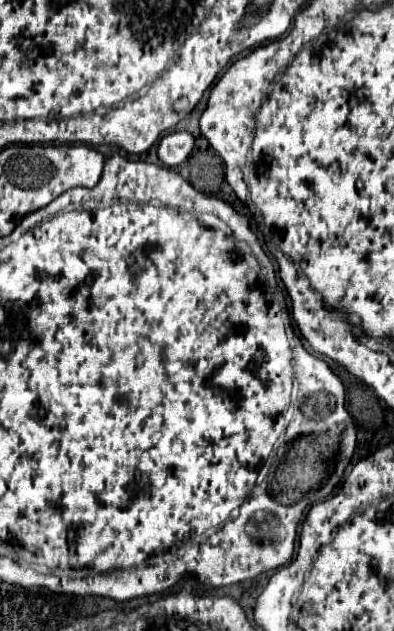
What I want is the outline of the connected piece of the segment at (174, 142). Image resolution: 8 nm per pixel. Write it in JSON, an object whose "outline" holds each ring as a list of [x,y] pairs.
{"outline":[[[174,132],[166,134],[158,144],[158,160],[164,166],[178,166],[182,160],[188,158],[190,150],[194,148],[194,136],[188,132]]]}

